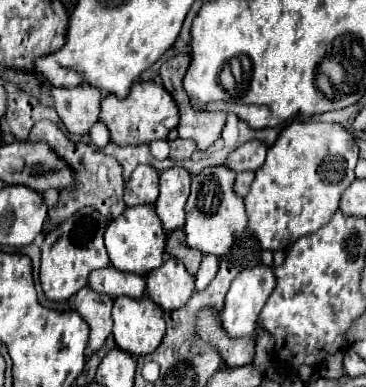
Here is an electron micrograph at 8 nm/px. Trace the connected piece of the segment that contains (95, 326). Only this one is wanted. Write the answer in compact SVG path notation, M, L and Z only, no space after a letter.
M83 287L73 299L73 307L91 327L89 351L97 351L105 343L113 327L113 319L111 319L113 299L109 299L109 295L105 293L93 291L91 287Z

